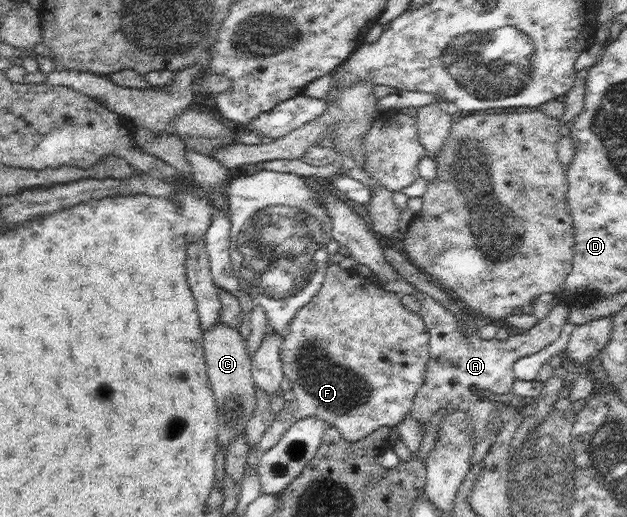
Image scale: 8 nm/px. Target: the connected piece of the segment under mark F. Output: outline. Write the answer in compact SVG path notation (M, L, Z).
M326 262L321 288L307 305L297 311L283 336L280 346L283 372L293 389L282 414L274 416L268 432L259 441L259 450L267 452L274 448L284 432L306 416L318 416L328 422L349 442L357 442L382 426L393 427L405 420L427 374L430 336L423 318L403 308L395 294L386 292L382 286L369 284L365 276L359 276L353 269L343 270L339 263Z

